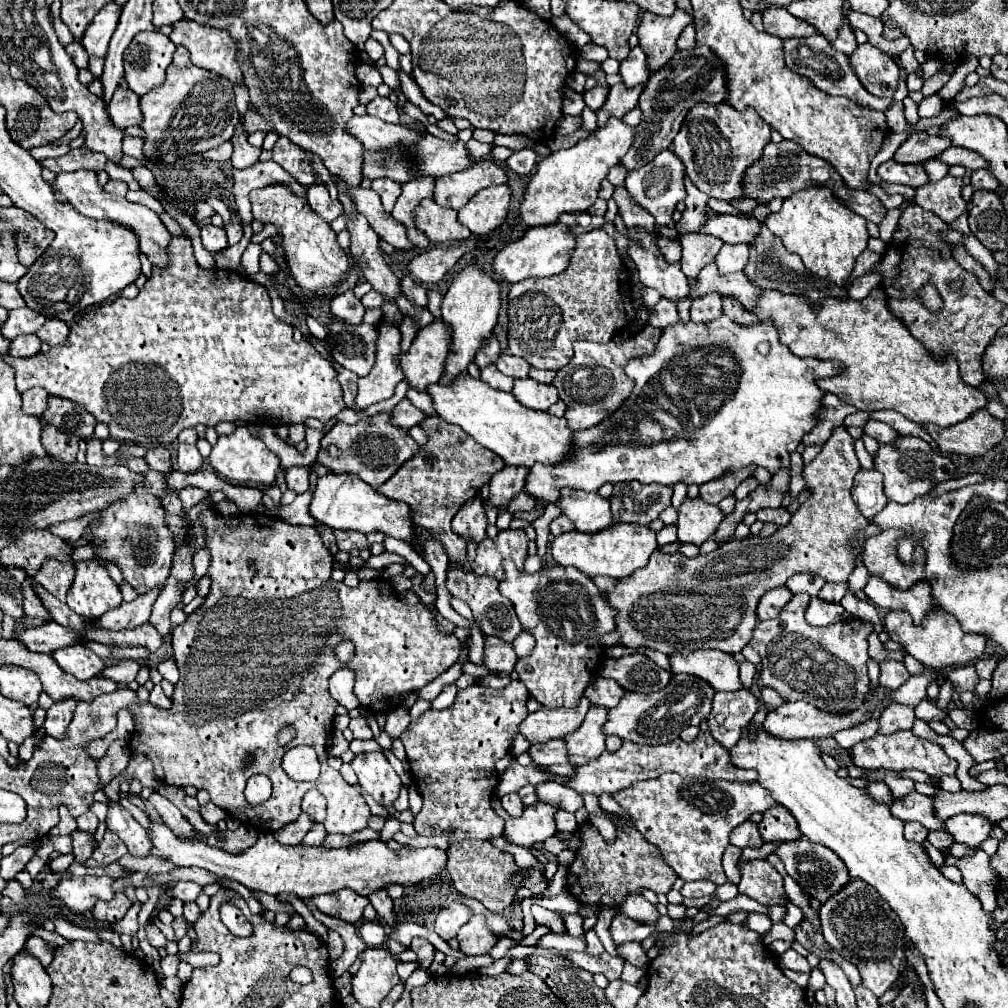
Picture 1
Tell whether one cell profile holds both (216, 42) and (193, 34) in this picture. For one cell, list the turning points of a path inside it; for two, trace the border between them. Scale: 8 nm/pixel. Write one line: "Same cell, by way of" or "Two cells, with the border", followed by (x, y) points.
Same cell, by way of (215, 41)

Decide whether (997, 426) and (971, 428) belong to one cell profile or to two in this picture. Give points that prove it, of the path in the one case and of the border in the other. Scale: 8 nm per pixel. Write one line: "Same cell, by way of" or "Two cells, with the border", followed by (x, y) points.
Same cell, by way of (983, 431)

